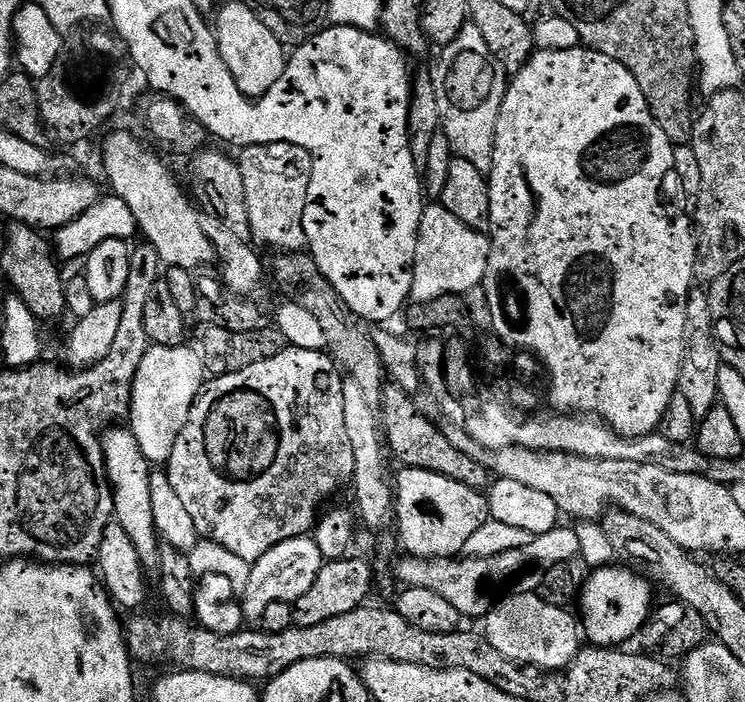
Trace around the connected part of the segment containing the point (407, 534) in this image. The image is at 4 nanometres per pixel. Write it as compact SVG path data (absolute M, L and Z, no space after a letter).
M401 467L399 471L400 473L395 473L394 476L394 528L395 531L400 531L398 540L403 551L407 555L417 556L420 560L459 557L467 540L478 531L478 526L482 526L490 518L487 495L430 470Z

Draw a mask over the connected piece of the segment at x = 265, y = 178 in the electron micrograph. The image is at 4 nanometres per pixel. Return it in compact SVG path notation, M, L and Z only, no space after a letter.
M253 142L239 149L238 163L246 185L246 210L250 214L251 239L257 245L277 248L280 254L300 254L307 249L304 211L312 181L312 156L302 146L286 142Z

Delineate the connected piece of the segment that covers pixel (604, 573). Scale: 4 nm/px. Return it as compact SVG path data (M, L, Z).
M628 566L597 567L592 577L582 584L578 596L579 615L582 617L582 632L593 645L602 648L624 646L628 639L635 637L643 629L654 607L653 585L639 572Z

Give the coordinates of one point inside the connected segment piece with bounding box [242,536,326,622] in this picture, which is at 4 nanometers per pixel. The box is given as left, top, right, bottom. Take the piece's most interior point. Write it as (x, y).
(282, 575)

